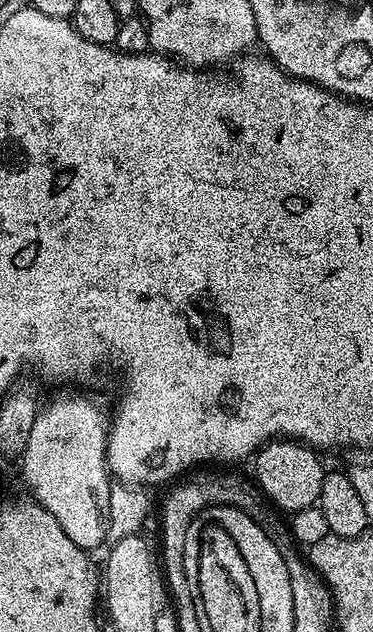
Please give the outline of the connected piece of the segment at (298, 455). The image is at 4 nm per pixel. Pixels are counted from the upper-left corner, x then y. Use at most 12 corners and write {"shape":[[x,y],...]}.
{"shape":[[267,442],[252,458],[257,489],[279,511],[315,505],[319,451]]}

